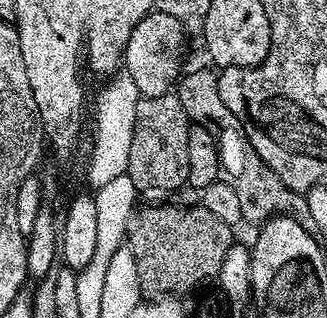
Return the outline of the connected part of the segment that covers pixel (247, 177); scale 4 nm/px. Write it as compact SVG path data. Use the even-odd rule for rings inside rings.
M231 115L227 122L209 122L207 132L217 142L217 155L225 158L225 170L233 174L233 186L237 186L236 199L239 200L239 212L242 223L257 222L264 224L270 218L283 215L302 223L308 219L309 200L304 193L287 188L266 162L249 147L241 125Z

